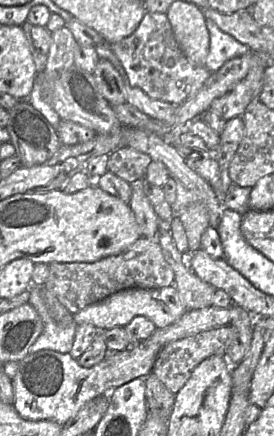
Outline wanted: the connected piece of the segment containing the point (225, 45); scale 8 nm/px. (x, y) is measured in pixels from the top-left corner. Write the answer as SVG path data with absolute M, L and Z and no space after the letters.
M206 20L210 47L205 67L211 73L217 71L230 59L246 54L250 49L231 35L223 32L212 20Z

